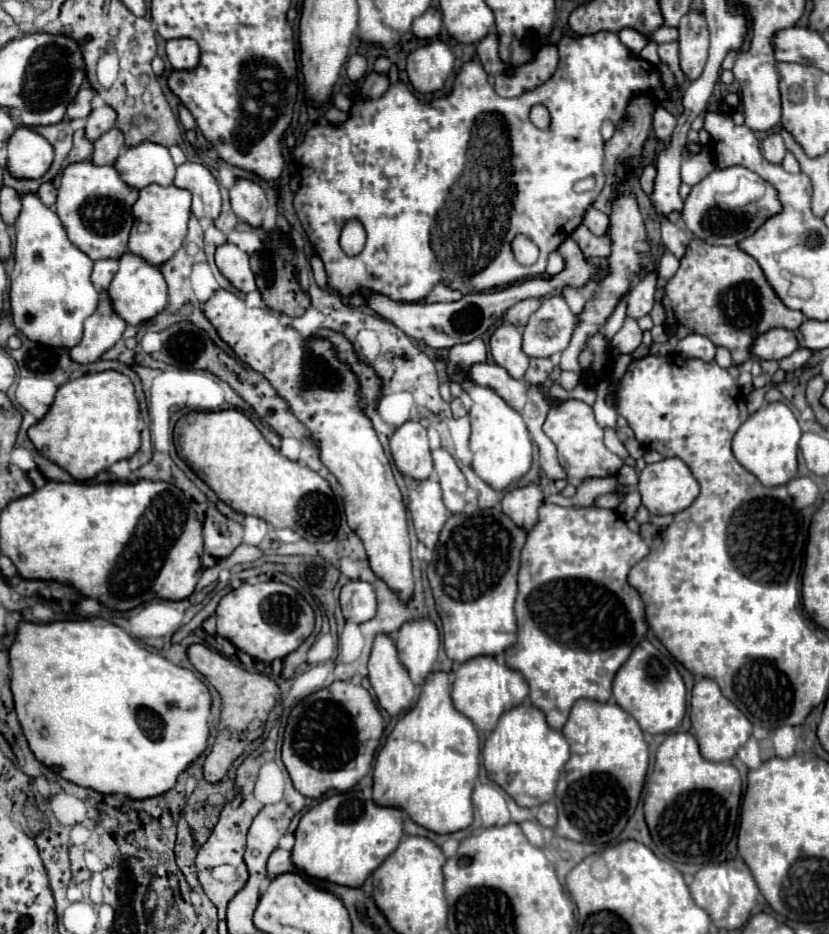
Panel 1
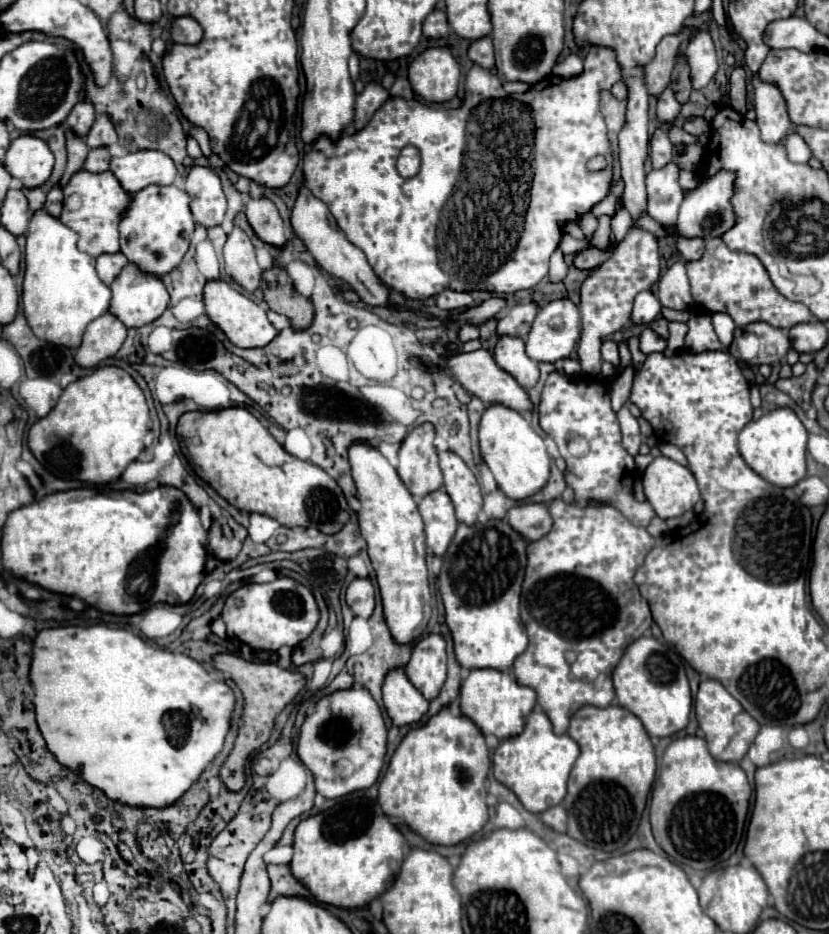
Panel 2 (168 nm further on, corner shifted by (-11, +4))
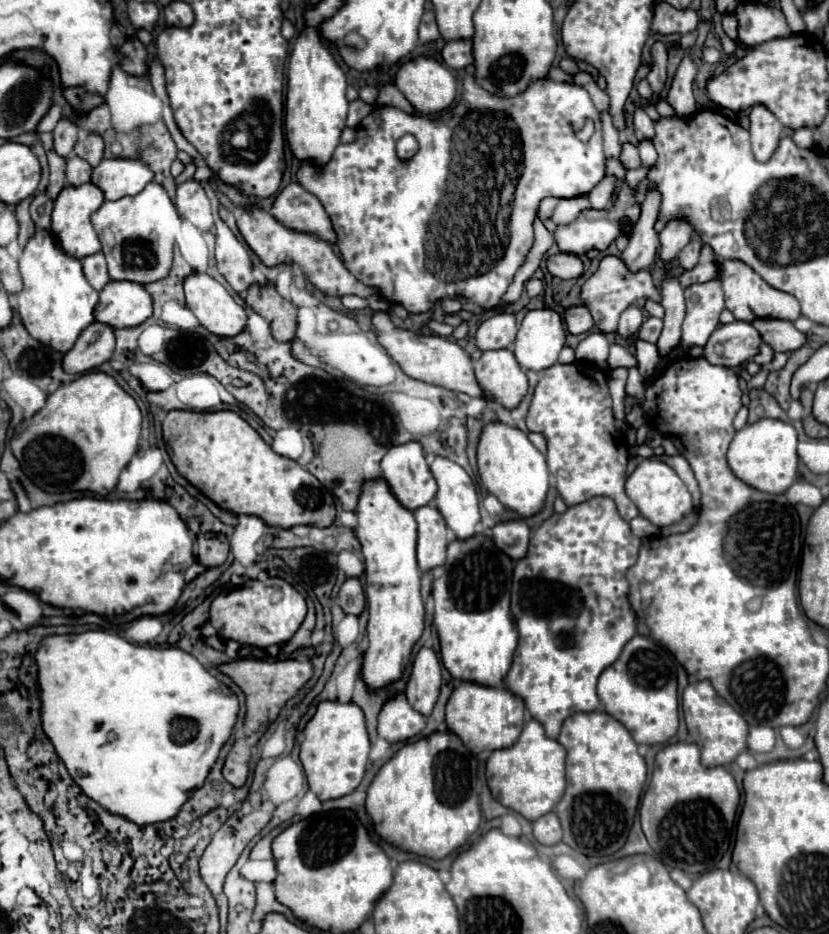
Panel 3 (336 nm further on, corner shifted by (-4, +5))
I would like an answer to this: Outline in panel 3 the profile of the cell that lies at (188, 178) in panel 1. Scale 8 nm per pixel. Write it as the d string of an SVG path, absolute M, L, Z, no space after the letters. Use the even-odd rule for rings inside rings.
M187 180L177 186L175 206L179 208L179 214L183 214L191 224L195 224L199 230L213 230L213 212L211 202L205 194L205 188L195 182Z

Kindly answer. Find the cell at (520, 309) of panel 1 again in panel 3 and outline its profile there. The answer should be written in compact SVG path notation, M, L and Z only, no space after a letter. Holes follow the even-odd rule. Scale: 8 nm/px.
M497 312L477 328L477 346L481 350L511 348L517 336L517 320L511 312Z

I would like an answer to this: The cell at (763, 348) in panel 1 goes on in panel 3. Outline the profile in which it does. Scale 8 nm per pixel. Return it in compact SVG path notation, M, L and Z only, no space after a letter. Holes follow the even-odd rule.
M731 322L717 328L711 340L703 348L703 356L711 364L727 368L741 368L741 364L753 360L763 344L761 334L749 322Z

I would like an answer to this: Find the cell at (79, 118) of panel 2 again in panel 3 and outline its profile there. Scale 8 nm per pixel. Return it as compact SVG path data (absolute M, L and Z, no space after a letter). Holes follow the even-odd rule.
M61 118L53 130L53 138L55 138L55 152L59 156L69 156L73 152L73 146L77 142L77 134L79 134L79 128L73 120L69 118Z

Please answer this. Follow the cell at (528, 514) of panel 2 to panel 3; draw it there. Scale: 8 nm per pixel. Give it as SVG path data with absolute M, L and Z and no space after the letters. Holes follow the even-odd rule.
M507 520L495 524L493 528L495 544L499 544L499 548L503 548L503 552L507 552L513 560L519 560L527 554L529 536L531 528L525 520Z

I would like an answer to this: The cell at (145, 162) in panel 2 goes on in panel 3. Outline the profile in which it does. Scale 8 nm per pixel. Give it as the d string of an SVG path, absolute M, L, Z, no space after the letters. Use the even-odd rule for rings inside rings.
M111 158L101 160L93 168L91 182L99 188L103 188L105 200L119 200L123 196L139 194L151 180L153 180L151 168L133 158Z

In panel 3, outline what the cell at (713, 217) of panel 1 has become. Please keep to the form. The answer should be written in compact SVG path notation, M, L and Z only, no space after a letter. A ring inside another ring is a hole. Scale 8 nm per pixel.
M685 218L669 220L659 234L659 240L661 240L659 254L661 254L661 258L667 260L667 262L673 260L679 254L679 250L689 244L693 232L695 232L695 228Z

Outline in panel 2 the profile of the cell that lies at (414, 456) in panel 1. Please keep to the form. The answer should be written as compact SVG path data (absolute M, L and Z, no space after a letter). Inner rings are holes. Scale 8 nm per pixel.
M430 423L414 427L398 451L398 475L412 495L426 497L442 487L442 471L434 447L434 427Z

